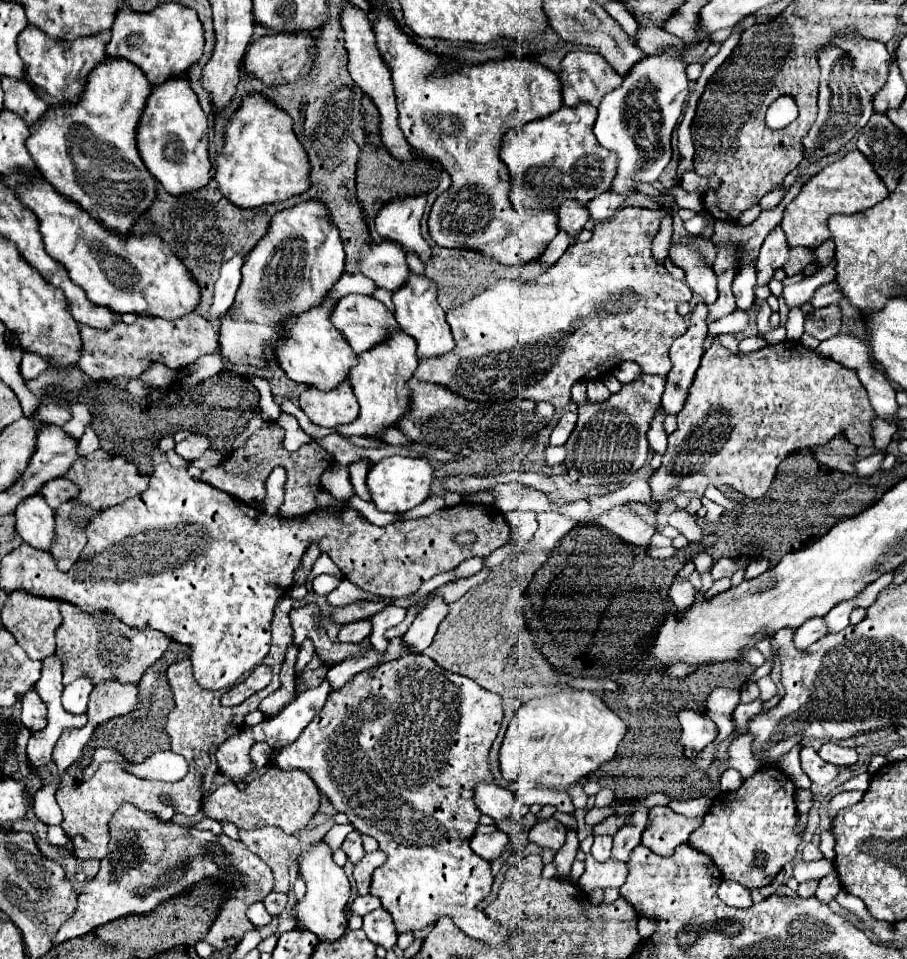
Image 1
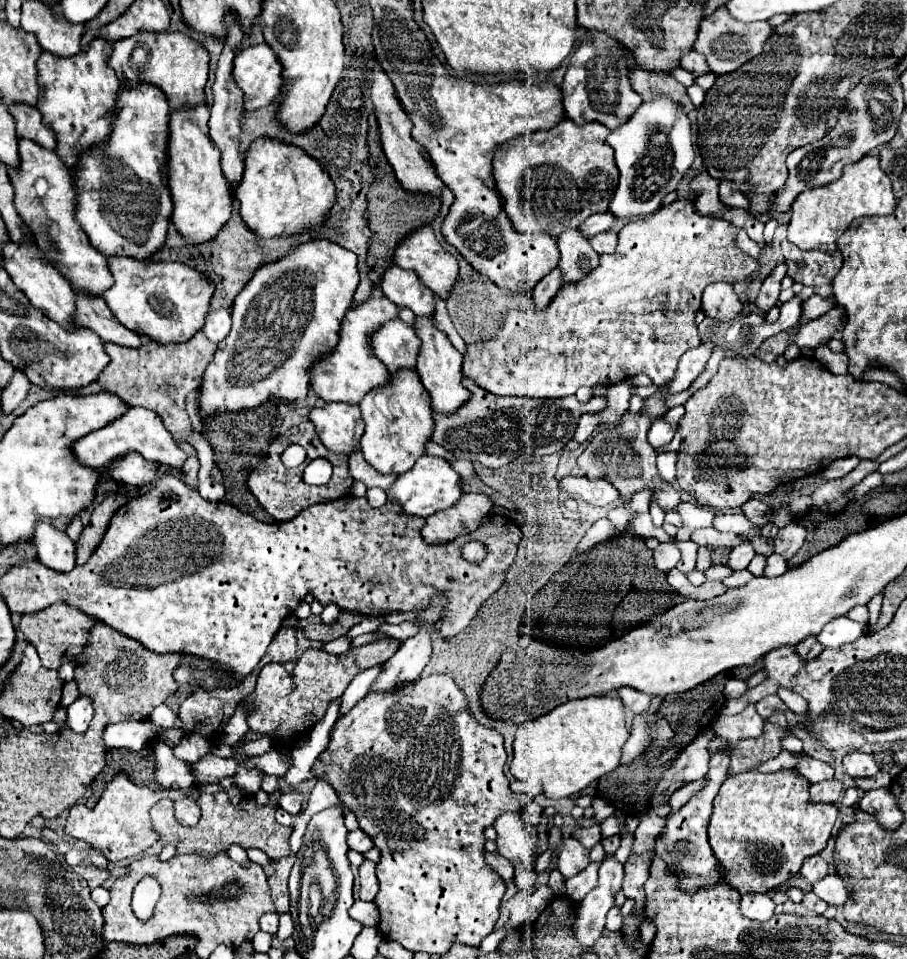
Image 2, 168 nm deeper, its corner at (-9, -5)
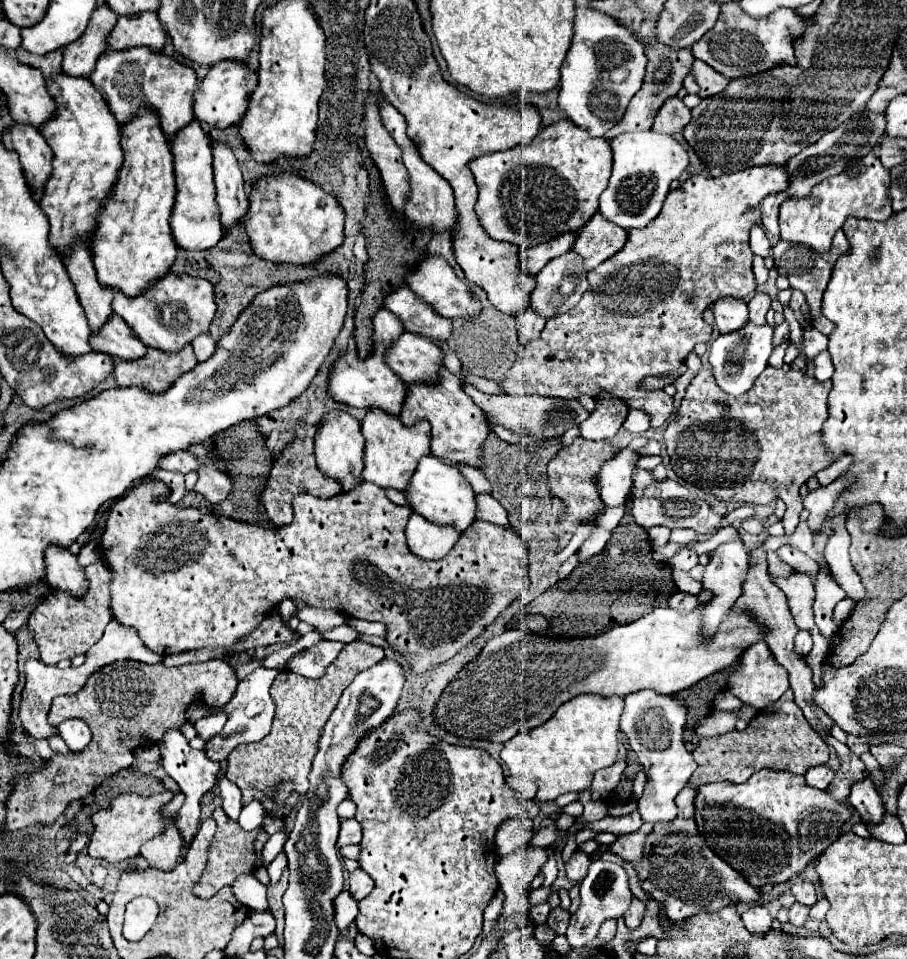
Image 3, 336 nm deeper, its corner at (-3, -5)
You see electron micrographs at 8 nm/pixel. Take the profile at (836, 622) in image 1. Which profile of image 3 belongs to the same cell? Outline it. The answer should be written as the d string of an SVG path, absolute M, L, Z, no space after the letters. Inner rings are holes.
M799 631L795 635L793 643L795 643L795 647L793 647L795 655L801 655L801 657L807 657L811 653L811 649L813 649L813 641L809 631Z

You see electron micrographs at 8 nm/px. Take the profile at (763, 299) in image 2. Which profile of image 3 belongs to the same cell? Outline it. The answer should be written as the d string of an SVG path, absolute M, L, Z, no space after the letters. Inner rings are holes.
M757 293L749 299L749 321L755 325L765 325L765 315L771 309L771 297L767 293Z

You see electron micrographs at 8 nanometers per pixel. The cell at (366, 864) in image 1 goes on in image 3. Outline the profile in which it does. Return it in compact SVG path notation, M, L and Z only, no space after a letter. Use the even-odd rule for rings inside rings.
M355 869L349 873L349 893L351 897L355 897L355 901L361 901L363 897L367 897L367 893L371 893L371 877L365 877L365 873L361 869Z

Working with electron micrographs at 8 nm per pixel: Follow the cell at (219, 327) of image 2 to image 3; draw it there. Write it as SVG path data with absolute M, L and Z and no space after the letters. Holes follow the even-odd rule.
M207 333L205 335L199 335L191 345L193 345L193 353L197 357L197 363L207 361L213 355L213 351L215 351L215 341Z

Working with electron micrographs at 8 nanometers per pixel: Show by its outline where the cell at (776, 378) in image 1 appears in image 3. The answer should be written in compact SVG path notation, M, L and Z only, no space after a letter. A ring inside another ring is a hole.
M767 367L755 385L743 397L731 397L723 393L709 369L699 375L687 387L679 413L669 421L665 429L665 445L671 457L673 471L703 491L713 493L723 501L759 503L767 505L779 497L779 489L799 489L817 471L831 465L831 457L821 443L821 425L827 419L827 395L831 381L815 381L801 371L783 371Z

